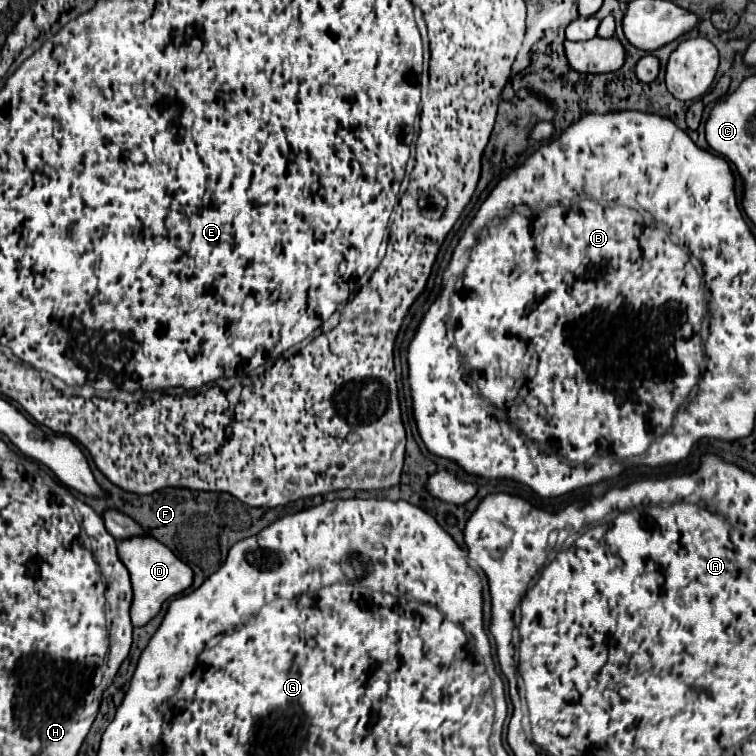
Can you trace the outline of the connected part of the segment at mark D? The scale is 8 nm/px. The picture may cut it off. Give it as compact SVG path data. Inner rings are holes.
M130 538L118 542L118 554L122 564L128 568L130 578L132 578L132 588L134 588L134 600L132 600L132 624L134 626L144 626L150 622L160 610L166 600L170 600L176 594L182 594L192 586L192 568L186 562L180 562L168 550L164 544L156 542L154 538Z

